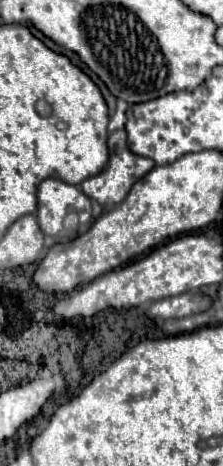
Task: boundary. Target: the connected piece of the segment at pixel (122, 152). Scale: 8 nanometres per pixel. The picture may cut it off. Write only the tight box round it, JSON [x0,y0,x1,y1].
[81,130,155,206]

